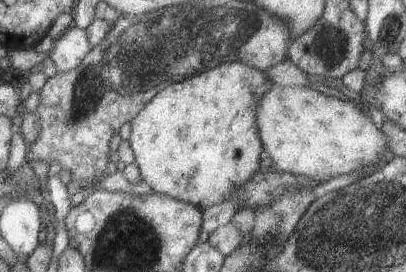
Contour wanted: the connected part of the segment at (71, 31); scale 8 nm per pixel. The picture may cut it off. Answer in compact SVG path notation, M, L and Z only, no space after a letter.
M70 26L62 33L62 38L54 44L54 49L48 55L58 72L67 72L77 68L91 48L88 32L85 29Z

